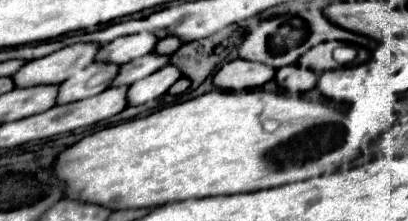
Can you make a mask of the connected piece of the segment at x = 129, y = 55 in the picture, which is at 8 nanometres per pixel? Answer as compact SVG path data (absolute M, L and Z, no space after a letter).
M136 33L136 35L126 35L110 41L106 47L100 49L96 55L96 61L112 61L112 63L128 63L136 57L142 57L146 53L152 53L156 49L156 37L152 33Z

